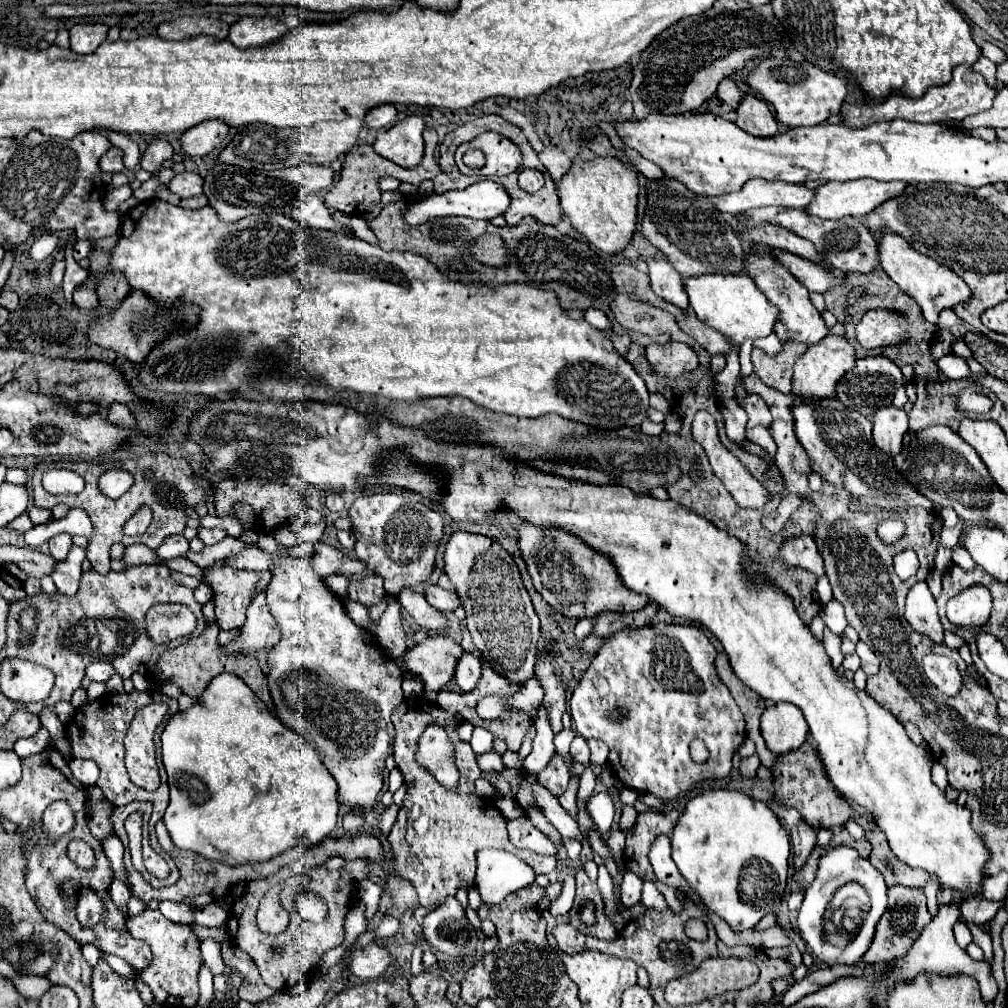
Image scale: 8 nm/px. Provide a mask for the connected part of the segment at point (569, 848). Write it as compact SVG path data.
M560 840L560 846L564 846L566 848L566 854L568 854L568 858L578 858L580 856L580 850L582 850L582 840Z

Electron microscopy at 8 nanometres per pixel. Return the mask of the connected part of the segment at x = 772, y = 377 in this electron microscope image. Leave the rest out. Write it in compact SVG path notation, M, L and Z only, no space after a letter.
M786 346L782 352L768 356L766 352L752 348L752 364L754 374L774 390L780 390L784 394L792 392L792 366L798 358L798 350Z

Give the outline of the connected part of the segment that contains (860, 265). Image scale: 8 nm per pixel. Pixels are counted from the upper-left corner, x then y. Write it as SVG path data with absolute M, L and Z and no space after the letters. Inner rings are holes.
M756 208L752 212L744 212L752 222L774 222L780 224L788 230L792 230L794 234L810 240L816 250L826 258L828 264L832 264L832 268L840 270L840 272L870 272L872 268L878 266L876 260L876 242L868 230L866 224L862 224L862 220L846 216L840 220L820 220L818 216L808 214L806 210L800 208Z

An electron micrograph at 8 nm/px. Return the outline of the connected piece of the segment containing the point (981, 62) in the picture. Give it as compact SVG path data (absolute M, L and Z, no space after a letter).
M980 56L978 62L972 66L972 70L980 72L988 80L988 84L996 84L996 64L990 62L986 56Z

